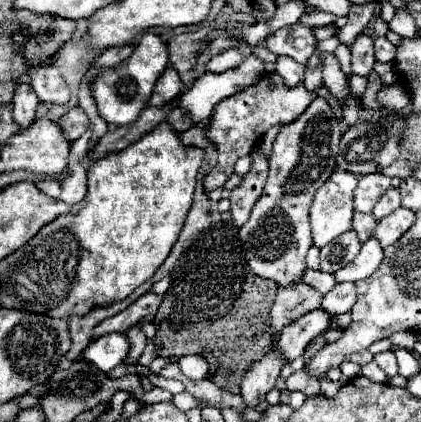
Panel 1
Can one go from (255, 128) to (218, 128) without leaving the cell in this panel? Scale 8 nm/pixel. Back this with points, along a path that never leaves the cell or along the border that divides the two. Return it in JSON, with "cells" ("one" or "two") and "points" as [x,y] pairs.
{"cells":"one","points":[[232,123]]}

